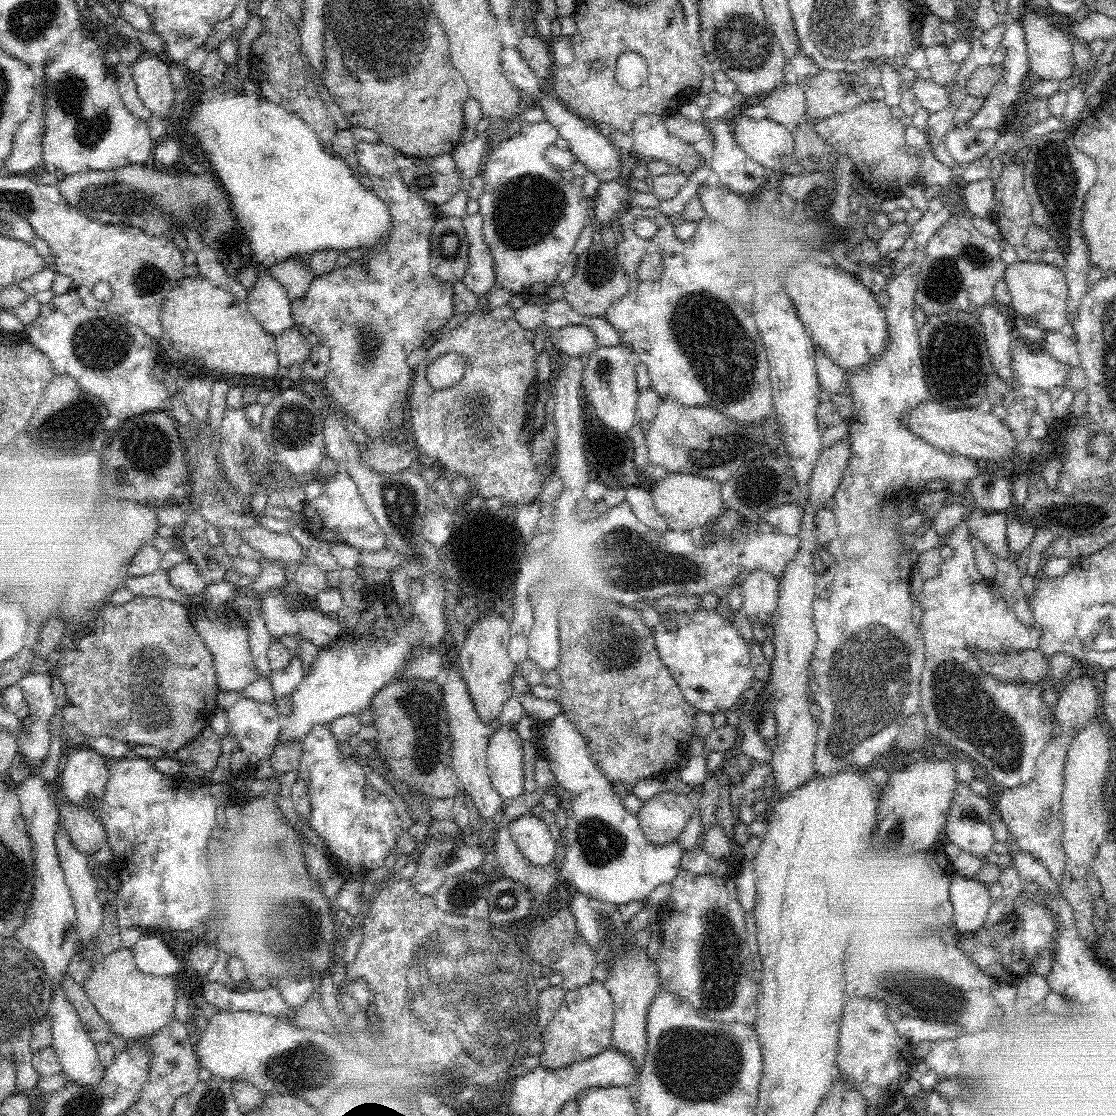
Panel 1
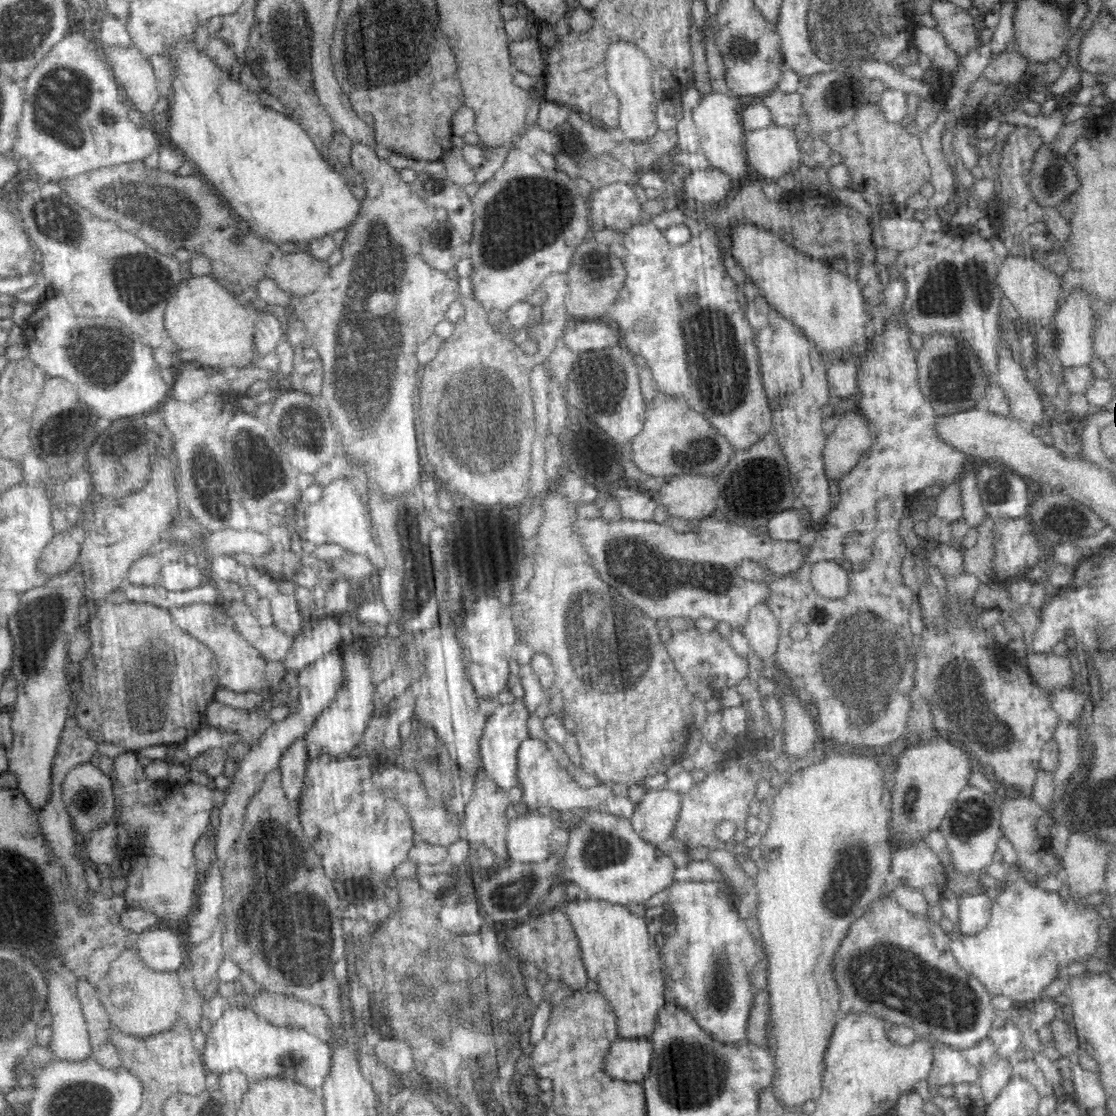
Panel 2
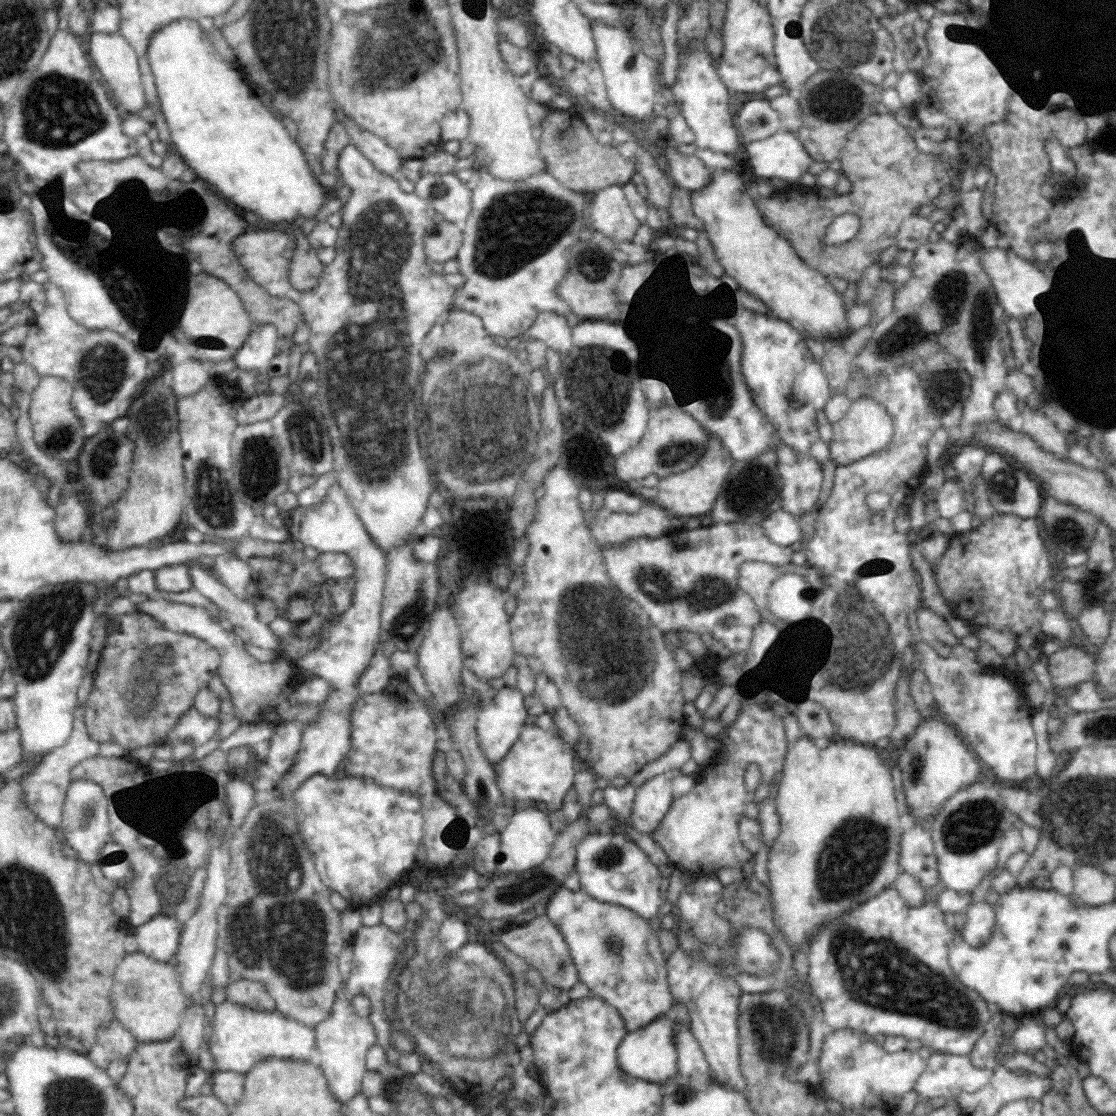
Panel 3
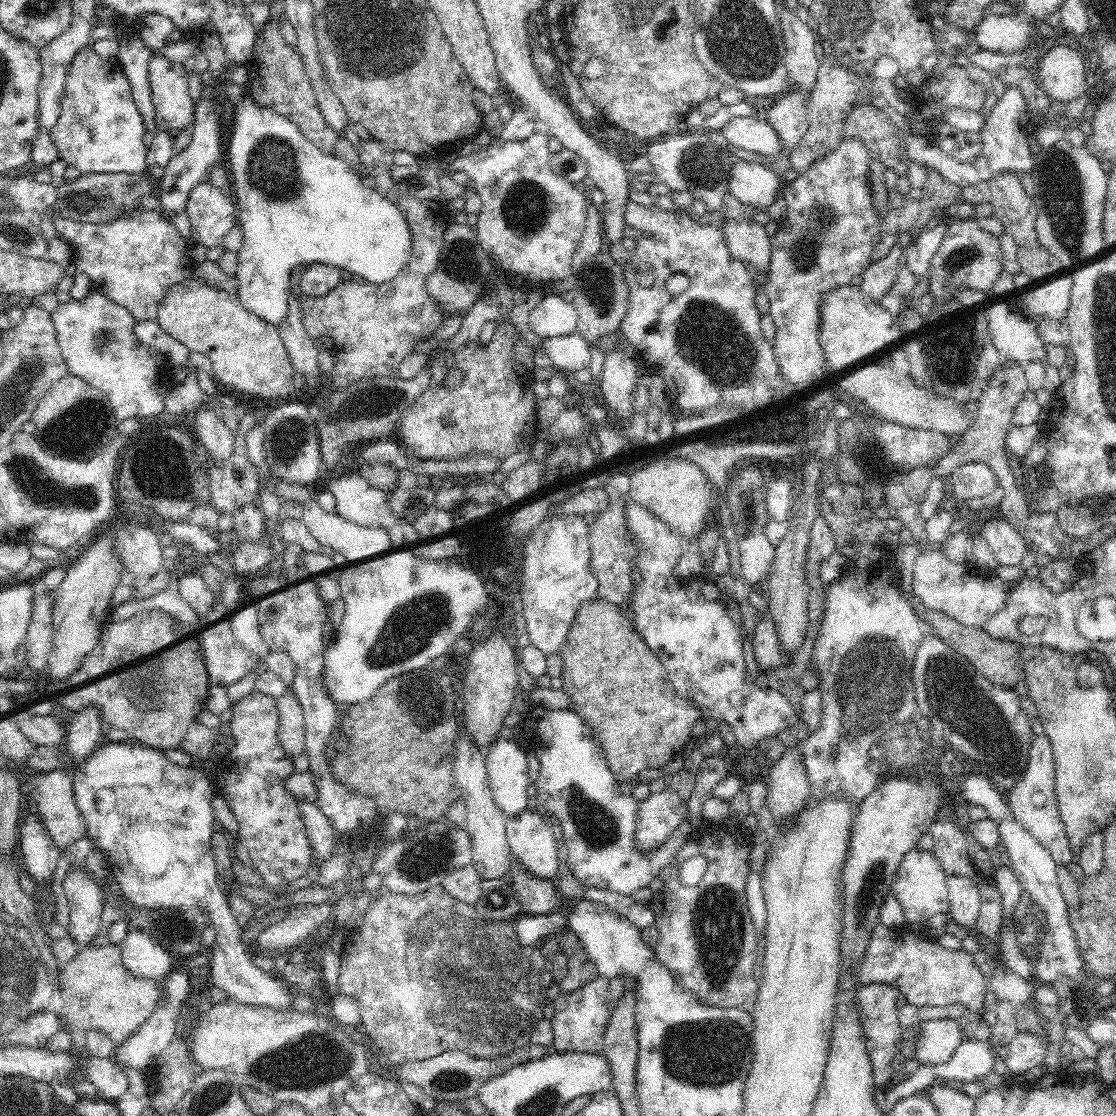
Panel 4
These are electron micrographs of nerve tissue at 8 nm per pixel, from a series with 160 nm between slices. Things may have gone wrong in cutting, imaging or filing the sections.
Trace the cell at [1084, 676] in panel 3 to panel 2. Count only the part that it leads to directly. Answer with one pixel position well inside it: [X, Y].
[1053, 673]

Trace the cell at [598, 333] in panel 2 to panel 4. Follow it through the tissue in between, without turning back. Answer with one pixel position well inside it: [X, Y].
[573, 353]

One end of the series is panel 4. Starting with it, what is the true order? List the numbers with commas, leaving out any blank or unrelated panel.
4, 1, 2, 3

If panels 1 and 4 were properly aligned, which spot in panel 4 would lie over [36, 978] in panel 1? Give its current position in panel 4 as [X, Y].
[33, 971]

